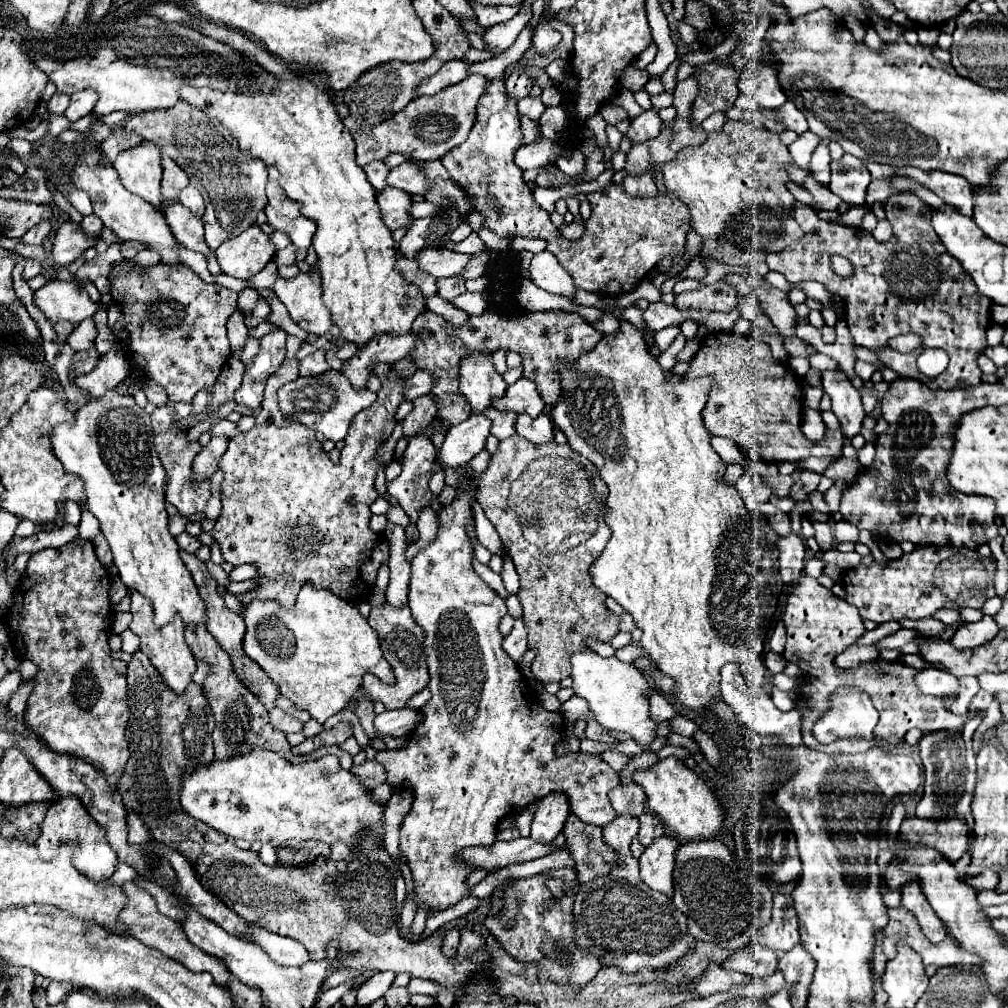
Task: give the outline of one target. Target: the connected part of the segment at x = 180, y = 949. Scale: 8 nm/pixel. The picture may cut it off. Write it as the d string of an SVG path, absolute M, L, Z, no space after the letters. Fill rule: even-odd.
M127 881L121 885L123 893L127 895L129 903L127 907L119 913L119 921L125 925L125 931L127 935L139 939L141 943L145 943L147 947L153 947L153 949L159 949L163 951L163 955L171 957L171 959L177 959L179 963L183 963L189 971L195 971L195 973L201 973L201 971L207 971L213 975L215 983L219 983L221 987L227 985L227 979L229 979L229 973L227 973L227 967L223 967L223 963L219 963L219 959L213 959L211 955L199 951L195 945L191 945L183 933L183 927L177 925L177 923L171 923L171 919L167 919L165 915L159 915L159 911L155 911L155 901L151 901L151 897L147 895L147 891L143 891L141 887L135 887L133 881Z

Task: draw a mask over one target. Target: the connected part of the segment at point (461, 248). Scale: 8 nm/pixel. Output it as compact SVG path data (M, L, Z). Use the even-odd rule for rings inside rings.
M472 232L464 241L460 243L454 243L451 240L448 241L448 248L464 254L475 254L481 251L489 251L490 249L483 244L481 239Z

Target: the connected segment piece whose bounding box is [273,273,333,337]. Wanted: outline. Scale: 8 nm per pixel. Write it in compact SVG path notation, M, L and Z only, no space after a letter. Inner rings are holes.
M299 273L293 279L279 277L273 291L289 309L293 321L307 333L321 337L333 325L321 301L321 279L317 273Z

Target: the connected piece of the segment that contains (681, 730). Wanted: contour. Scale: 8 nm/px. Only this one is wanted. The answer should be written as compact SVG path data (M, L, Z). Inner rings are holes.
M677 715L670 720L670 726L671 732L682 734L686 737L692 737L695 731L699 728L695 722L680 715Z

